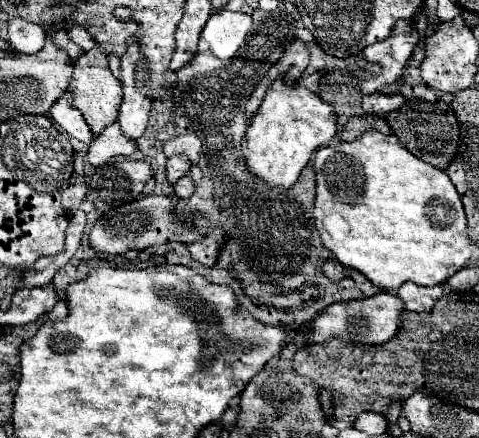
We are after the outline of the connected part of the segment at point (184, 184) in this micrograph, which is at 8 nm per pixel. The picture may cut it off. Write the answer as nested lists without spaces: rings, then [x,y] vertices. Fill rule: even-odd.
[[[185,175],[185,179],[181,179],[173,185],[173,195],[175,195],[175,199],[187,199],[187,197],[191,197],[193,189],[195,189],[195,185],[193,185],[191,177]]]

